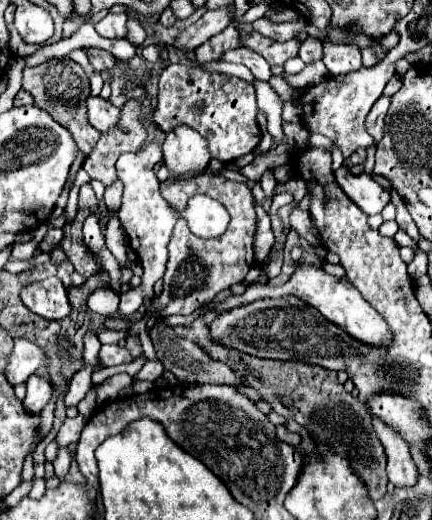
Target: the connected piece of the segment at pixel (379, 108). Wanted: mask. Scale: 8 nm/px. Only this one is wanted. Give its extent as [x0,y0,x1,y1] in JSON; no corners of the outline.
[365,95,391,143]

